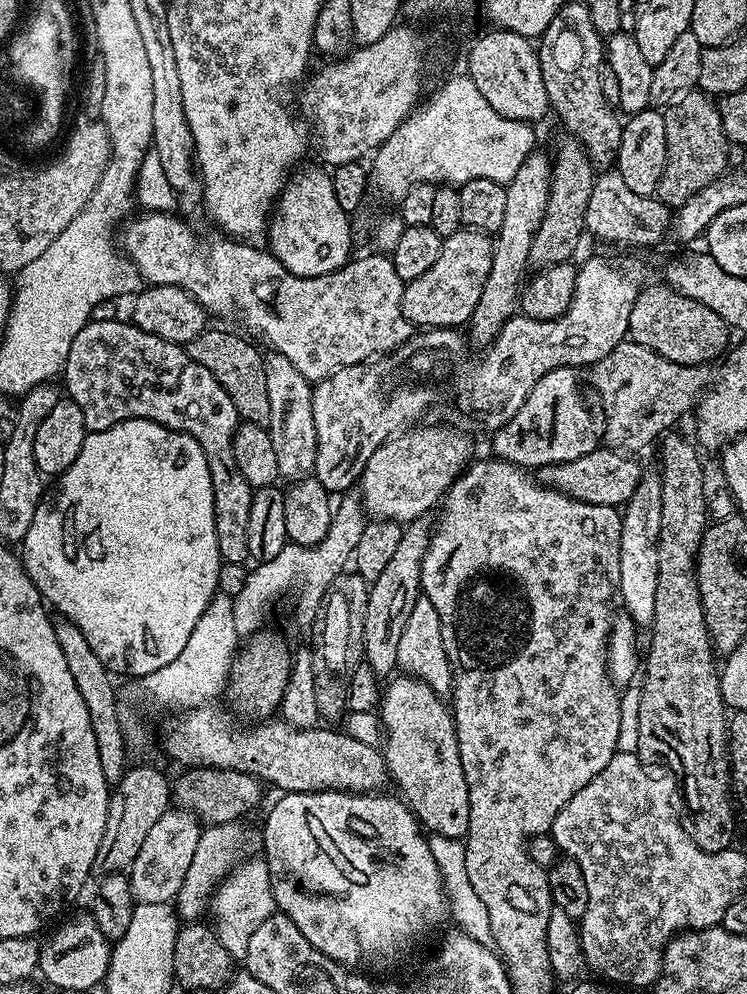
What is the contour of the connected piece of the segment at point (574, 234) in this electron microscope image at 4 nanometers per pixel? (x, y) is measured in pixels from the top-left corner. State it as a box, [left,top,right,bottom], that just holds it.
[528,134,596,269]

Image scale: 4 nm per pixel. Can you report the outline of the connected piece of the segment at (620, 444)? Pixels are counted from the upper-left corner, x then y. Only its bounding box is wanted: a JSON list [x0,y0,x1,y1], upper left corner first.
[591,338,709,454]

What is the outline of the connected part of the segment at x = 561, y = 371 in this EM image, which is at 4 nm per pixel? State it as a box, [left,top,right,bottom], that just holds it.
[491,368,598,470]

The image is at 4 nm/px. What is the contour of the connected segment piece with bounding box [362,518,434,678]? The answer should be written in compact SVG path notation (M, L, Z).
M421 518L408 522L402 534L402 542L398 542L386 570L382 570L382 574L378 574L378 578L371 581L368 588L366 614L362 626L364 660L372 667L373 673L381 678L391 677L397 671L398 638L402 638L402 630L406 630L406 618L410 618L414 602L422 595L422 558L430 546L433 531L434 524L431 519Z

